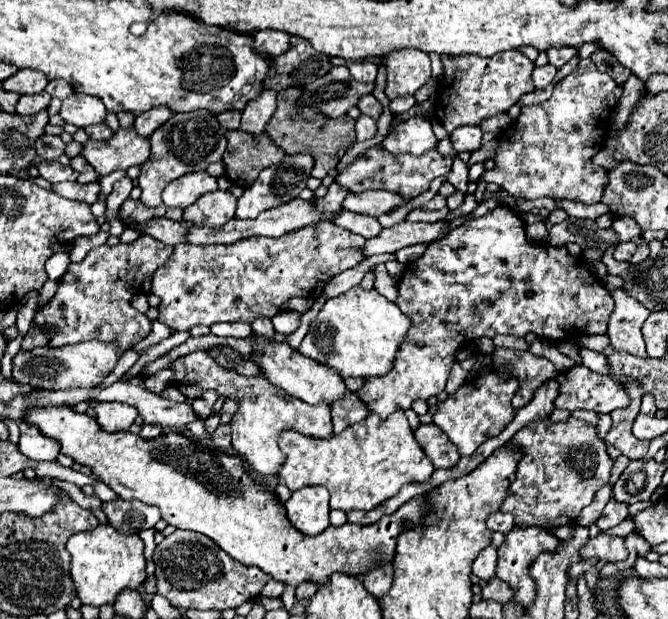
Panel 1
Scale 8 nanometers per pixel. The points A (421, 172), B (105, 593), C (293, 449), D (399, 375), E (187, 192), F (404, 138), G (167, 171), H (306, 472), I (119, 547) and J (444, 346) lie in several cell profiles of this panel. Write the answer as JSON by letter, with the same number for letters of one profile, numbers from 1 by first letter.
{"A":1,"B":2,"C":3,"D":4,"E":5,"F":6,"G":7,"H":3,"I":2,"J":4}

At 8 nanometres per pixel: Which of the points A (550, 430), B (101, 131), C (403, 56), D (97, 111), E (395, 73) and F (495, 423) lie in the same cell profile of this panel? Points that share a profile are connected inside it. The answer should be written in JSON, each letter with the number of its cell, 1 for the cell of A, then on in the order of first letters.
{"A":1,"B":2,"C":3,"D":4,"E":3,"F":5}

